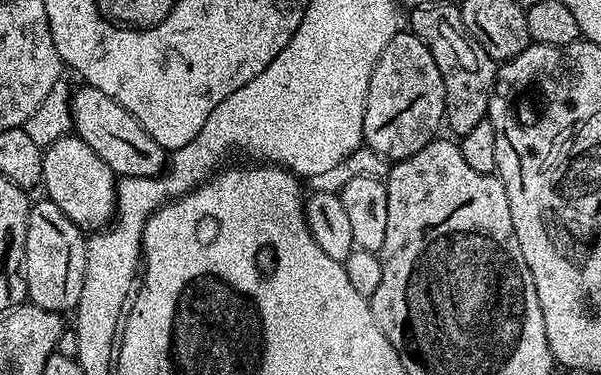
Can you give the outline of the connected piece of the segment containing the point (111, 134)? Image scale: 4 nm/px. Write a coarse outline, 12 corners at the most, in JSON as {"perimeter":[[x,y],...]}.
{"perimeter":[[84,84],[74,132],[120,178],[157,177],[168,154],[121,103]]}

